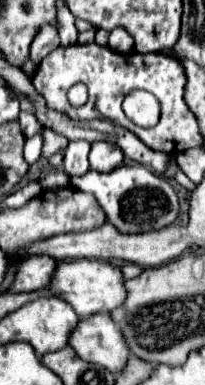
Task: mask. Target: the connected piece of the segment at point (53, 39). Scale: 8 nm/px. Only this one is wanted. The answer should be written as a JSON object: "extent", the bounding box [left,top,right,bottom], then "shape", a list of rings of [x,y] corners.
{"extent":[30,24,60,64],"shape":[[[44,24],[42,30],[38,30],[38,36],[34,36],[32,46],[30,46],[30,60],[38,64],[46,54],[50,54],[54,48],[60,46],[58,32],[52,24]]]}

